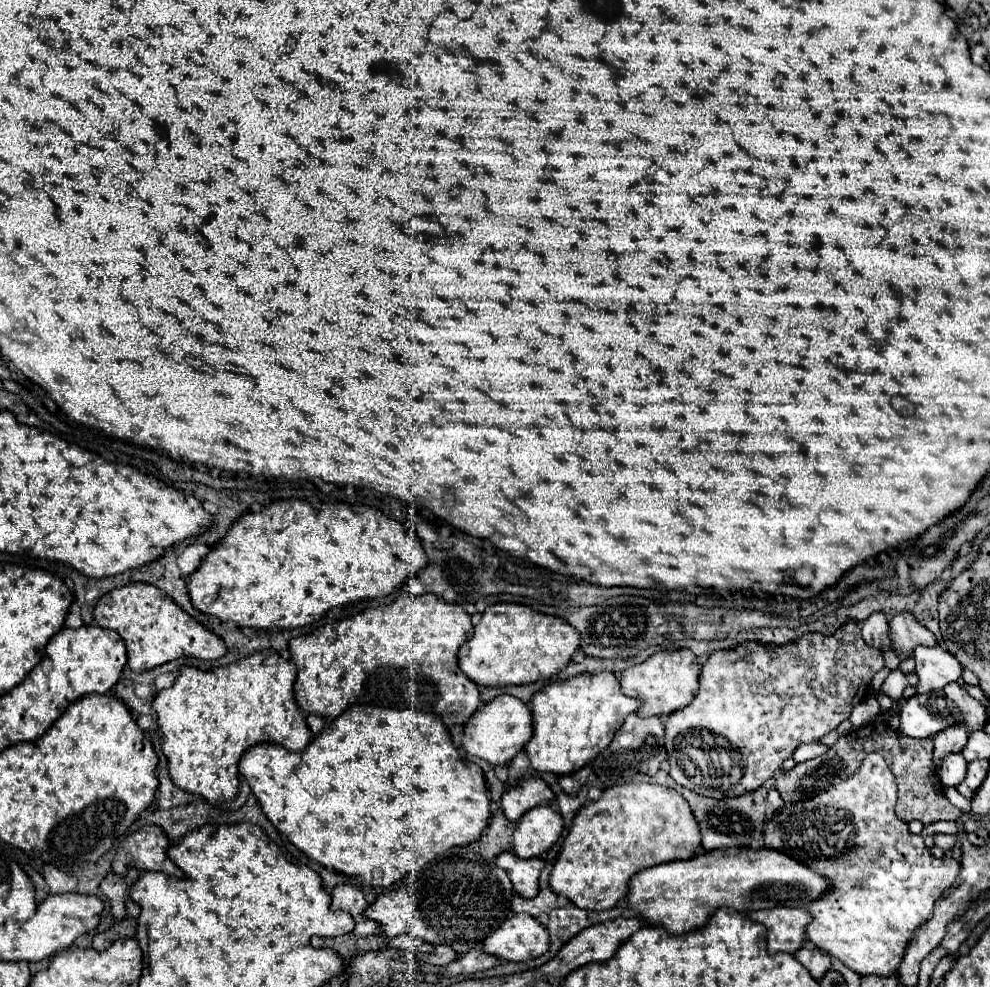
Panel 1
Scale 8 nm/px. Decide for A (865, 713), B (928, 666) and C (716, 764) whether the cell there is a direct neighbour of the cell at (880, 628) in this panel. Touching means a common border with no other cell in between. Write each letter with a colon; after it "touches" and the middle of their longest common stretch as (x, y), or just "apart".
A: apart
B: apart
C: touches (866, 641)

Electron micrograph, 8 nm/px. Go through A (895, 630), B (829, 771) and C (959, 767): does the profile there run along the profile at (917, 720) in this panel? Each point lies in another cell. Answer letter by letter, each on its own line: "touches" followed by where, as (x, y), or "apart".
A: apart
B: touches (913, 737)
C: apart

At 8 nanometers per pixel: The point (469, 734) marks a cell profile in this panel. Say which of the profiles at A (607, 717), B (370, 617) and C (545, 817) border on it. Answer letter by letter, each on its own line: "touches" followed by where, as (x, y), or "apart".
A: touches (532, 725)
B: touches (472, 714)
C: apart

